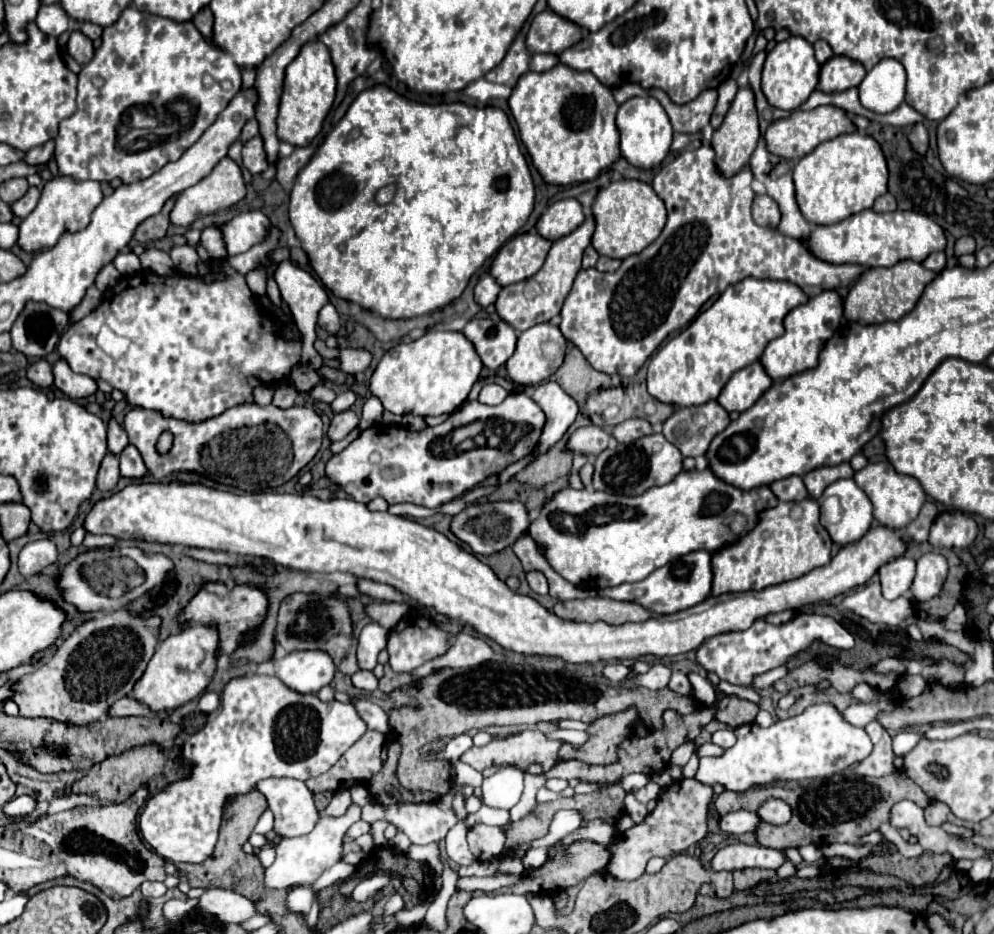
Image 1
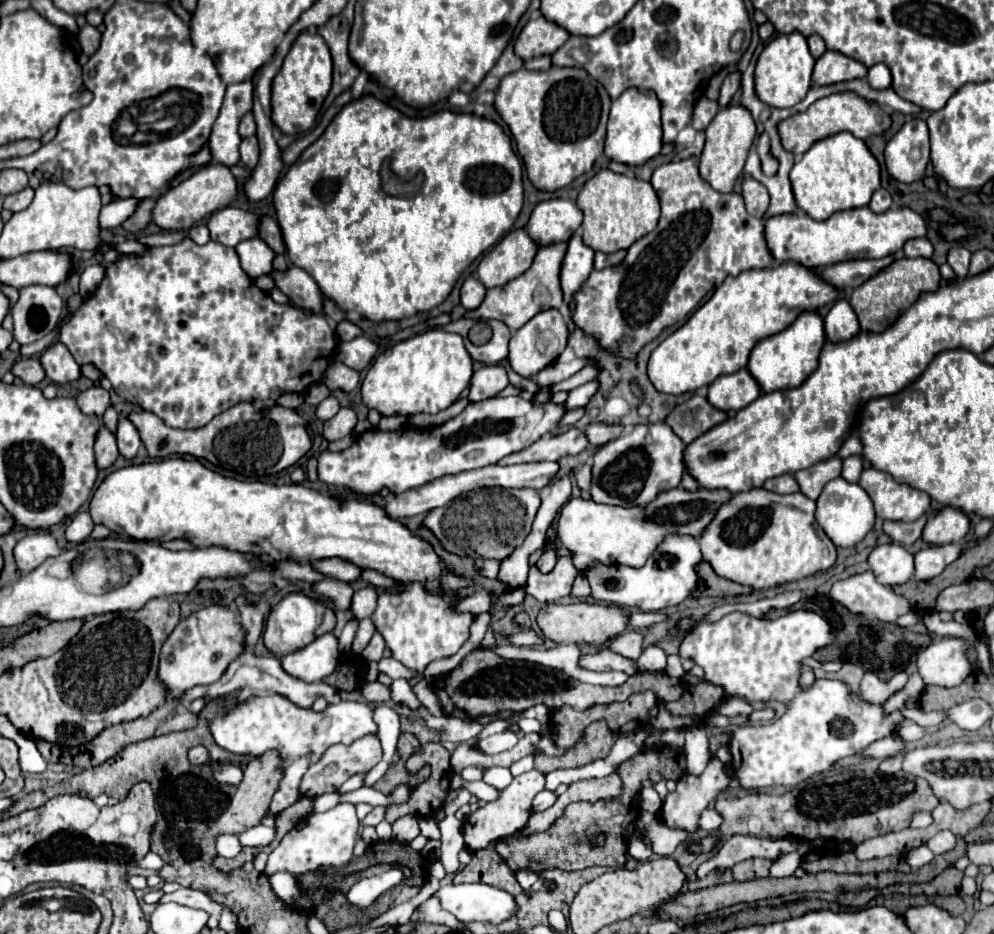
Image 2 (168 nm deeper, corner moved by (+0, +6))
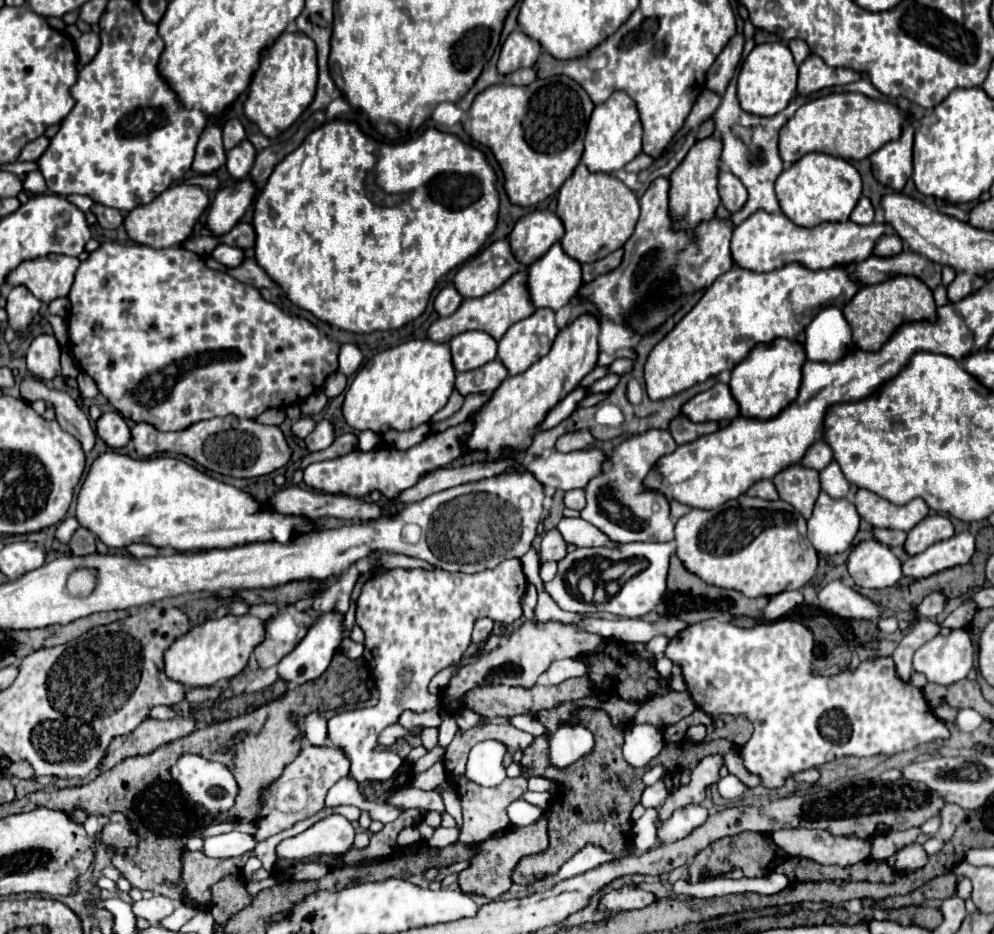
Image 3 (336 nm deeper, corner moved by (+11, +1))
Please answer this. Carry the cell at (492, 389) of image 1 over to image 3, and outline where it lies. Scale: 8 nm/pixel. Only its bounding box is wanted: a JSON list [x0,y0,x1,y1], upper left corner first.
[456,359,508,395]

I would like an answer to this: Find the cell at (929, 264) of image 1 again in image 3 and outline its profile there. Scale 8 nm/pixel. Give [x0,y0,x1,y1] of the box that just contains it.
[872,227,902,257]

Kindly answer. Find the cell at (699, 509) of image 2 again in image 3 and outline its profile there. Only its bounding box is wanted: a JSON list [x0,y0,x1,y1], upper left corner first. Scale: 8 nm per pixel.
[558,519,616,547]

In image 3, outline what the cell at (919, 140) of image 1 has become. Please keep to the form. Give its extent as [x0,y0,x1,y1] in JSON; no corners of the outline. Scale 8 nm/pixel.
[870,127,914,191]

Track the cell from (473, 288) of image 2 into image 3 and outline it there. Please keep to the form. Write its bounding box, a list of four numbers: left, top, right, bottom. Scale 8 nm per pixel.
[434,285,462,317]

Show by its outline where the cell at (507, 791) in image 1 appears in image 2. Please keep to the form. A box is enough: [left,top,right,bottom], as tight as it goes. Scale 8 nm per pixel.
[467,780,501,802]

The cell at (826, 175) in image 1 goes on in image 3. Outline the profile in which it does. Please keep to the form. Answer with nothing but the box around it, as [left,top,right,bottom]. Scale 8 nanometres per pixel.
[776,153,860,227]

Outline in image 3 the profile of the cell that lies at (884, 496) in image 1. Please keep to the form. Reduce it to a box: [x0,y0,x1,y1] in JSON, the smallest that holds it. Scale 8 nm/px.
[854,489,928,531]

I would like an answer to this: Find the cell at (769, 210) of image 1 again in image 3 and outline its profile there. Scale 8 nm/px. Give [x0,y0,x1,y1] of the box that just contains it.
[718,169,748,213]

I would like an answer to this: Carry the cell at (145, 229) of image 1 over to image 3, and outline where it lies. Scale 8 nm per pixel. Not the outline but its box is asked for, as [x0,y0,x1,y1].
[92,203,124,229]

